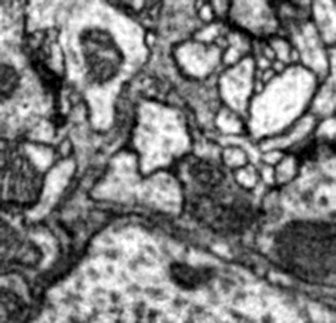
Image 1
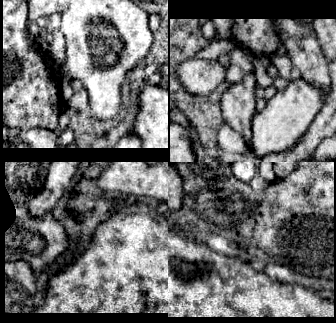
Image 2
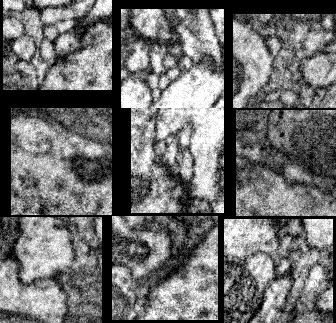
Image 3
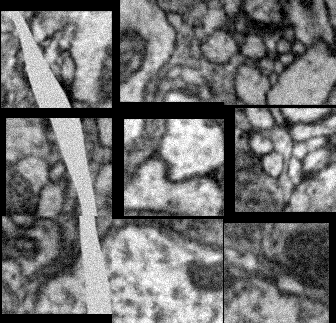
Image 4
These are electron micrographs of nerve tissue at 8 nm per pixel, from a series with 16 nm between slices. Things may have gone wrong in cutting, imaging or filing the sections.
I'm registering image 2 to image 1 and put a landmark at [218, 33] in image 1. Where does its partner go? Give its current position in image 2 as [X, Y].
[220, 51]

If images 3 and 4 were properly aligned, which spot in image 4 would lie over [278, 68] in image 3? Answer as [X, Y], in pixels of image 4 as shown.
[179, 46]

